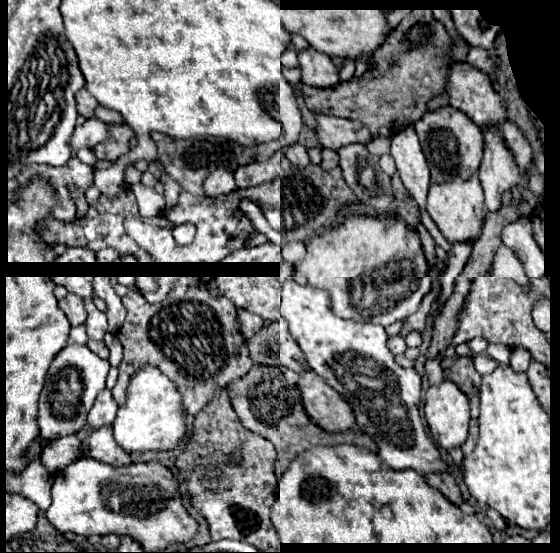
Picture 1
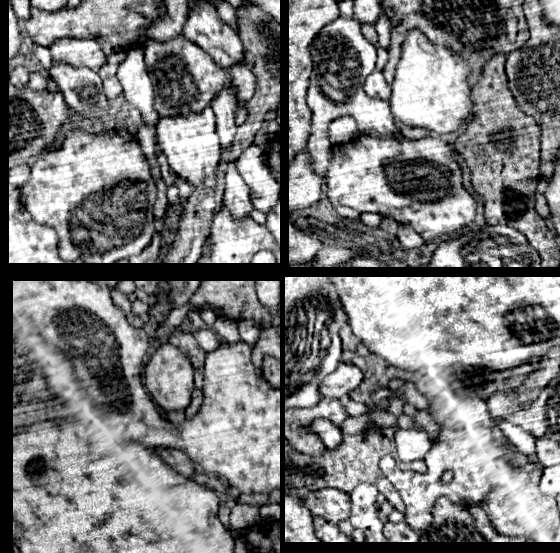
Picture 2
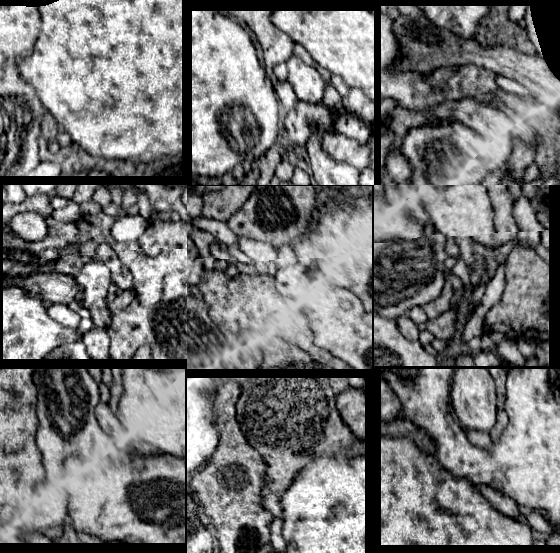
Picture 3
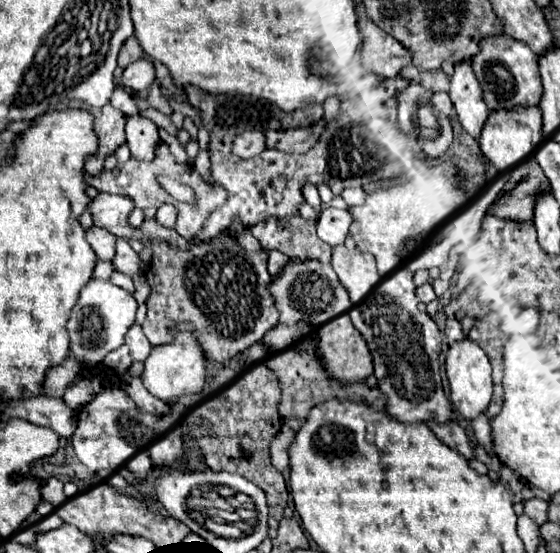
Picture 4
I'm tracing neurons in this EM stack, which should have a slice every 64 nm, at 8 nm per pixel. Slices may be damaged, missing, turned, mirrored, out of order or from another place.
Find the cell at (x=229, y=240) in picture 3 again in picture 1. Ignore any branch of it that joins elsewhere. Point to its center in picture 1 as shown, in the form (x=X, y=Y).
(x=274, y=217)

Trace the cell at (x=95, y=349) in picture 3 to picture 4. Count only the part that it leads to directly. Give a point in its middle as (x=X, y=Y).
(x=127, y=261)

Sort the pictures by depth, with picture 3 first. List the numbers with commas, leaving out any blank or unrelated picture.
3, 2, 1, 4

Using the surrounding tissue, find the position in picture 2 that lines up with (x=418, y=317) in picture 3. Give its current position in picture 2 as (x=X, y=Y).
(x=133, y=287)

